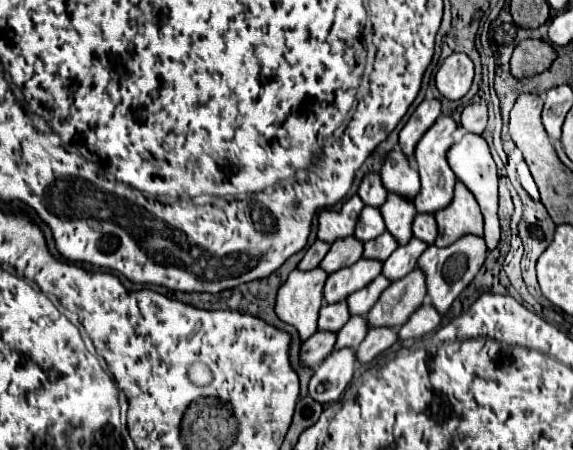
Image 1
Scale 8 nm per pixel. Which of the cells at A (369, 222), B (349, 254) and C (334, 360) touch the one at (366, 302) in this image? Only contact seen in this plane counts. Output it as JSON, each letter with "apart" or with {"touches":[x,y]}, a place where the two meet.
{"A":"apart","B":"apart","C":"apart"}

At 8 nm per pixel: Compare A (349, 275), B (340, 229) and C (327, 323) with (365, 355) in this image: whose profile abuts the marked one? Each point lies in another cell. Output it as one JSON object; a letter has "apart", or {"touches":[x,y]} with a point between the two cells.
{"A":"apart","B":"apart","C":"apart"}

